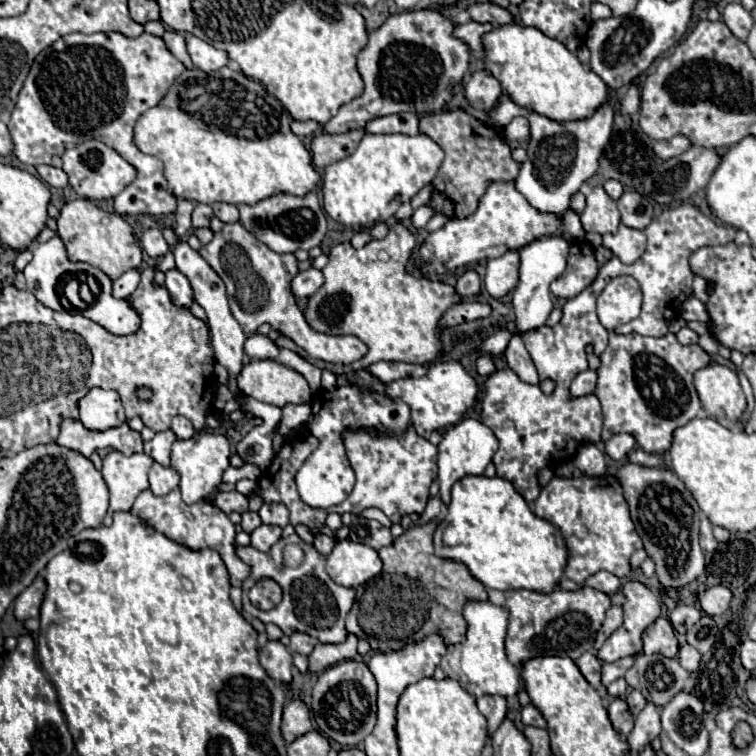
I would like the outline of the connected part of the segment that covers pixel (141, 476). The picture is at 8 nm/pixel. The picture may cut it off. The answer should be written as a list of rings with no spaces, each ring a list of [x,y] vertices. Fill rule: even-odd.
[[[110,450],[104,460],[102,460],[102,476],[104,476],[104,482],[108,484],[110,488],[110,508],[108,508],[108,514],[104,518],[104,524],[112,524],[112,514],[116,510],[130,510],[136,496],[148,488],[148,470],[150,466],[154,464],[154,460],[150,460],[150,456],[146,456],[144,452],[138,452],[138,454],[122,454],[118,450]]]

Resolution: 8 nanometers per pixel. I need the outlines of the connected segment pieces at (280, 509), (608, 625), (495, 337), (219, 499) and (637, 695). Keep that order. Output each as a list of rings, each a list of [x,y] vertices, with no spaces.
[[[262,504],[258,514],[264,524],[276,524],[280,528],[288,524],[288,508],[284,504]]]
[[[610,606],[608,612],[606,612],[606,620],[602,624],[602,630],[598,634],[598,644],[600,644],[600,640],[608,638],[620,626],[622,626],[622,608],[620,606]]]
[[[496,330],[492,336],[488,336],[482,344],[482,352],[484,354],[502,354],[506,350],[506,344],[510,340],[510,332],[508,330]]]
[[[218,492],[216,498],[212,500],[222,512],[230,514],[230,512],[244,512],[248,508],[248,498],[242,496],[240,492]]]
[[[632,690],[632,692],[626,696],[626,702],[628,702],[628,706],[630,706],[630,710],[632,710],[634,716],[638,716],[640,710],[646,706],[646,698],[644,698],[642,692],[638,692],[638,690]]]

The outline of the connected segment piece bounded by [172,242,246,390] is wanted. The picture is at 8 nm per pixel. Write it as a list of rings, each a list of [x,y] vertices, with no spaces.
[[[178,242],[174,246],[174,256],[176,256],[176,268],[190,280],[192,290],[194,290],[194,300],[204,308],[206,316],[208,316],[208,326],[210,326],[210,338],[212,338],[212,348],[216,354],[216,362],[220,362],[222,366],[228,368],[230,372],[230,382],[228,386],[232,390],[238,390],[234,376],[240,372],[242,368],[242,356],[244,356],[244,340],[246,334],[242,332],[240,324],[234,320],[230,306],[228,306],[228,298],[226,298],[226,286],[222,284],[222,278],[214,272],[214,268],[210,268],[210,264],[200,256],[200,252],[196,252],[194,248],[190,248],[188,242]]]

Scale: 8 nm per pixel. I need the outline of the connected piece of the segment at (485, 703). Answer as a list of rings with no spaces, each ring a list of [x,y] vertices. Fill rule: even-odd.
[[[480,696],[476,698],[476,702],[478,702],[478,710],[486,716],[488,730],[492,734],[506,716],[506,698],[504,696]]]

